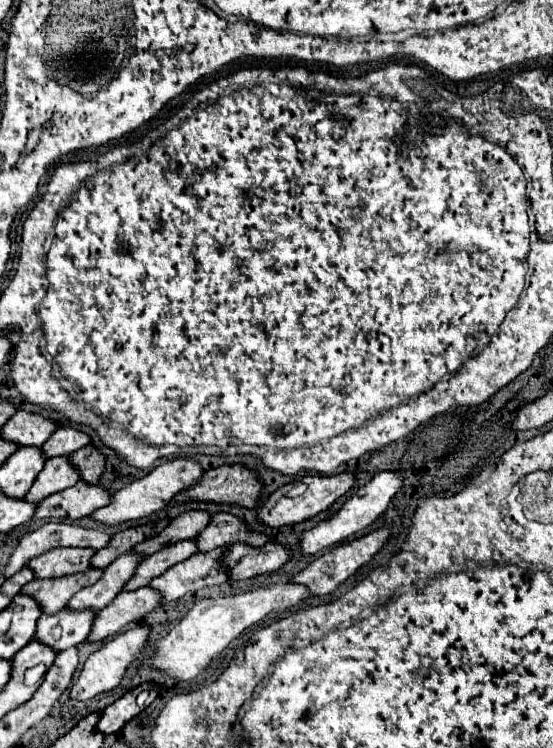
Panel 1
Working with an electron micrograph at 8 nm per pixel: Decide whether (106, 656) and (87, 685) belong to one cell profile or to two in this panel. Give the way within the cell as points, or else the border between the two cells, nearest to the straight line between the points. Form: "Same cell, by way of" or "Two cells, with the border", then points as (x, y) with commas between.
Same cell, by way of (99, 671)

